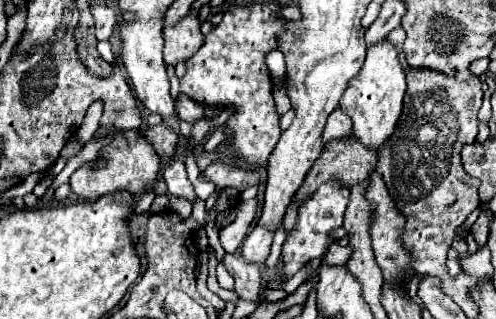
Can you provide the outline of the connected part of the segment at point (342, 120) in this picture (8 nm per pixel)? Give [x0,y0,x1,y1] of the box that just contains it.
[324,108,352,142]

